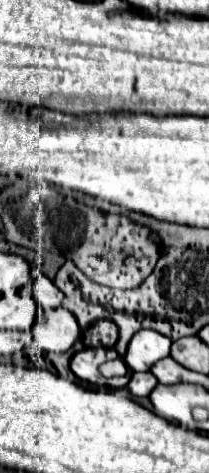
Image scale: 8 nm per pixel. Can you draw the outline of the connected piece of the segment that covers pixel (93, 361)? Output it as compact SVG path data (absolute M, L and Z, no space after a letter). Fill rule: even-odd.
M84 348L82 352L74 354L72 362L70 362L70 368L72 372L84 380L84 382L90 382L94 386L108 386L108 388L116 388L114 382L116 380L108 380L100 374L100 364L108 362L108 360L114 360L118 358L118 352L114 348Z

